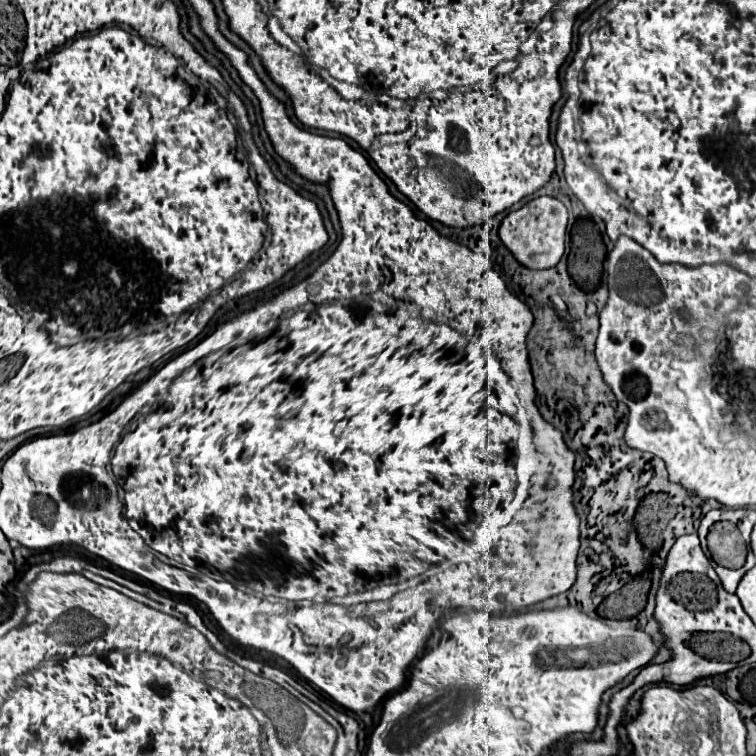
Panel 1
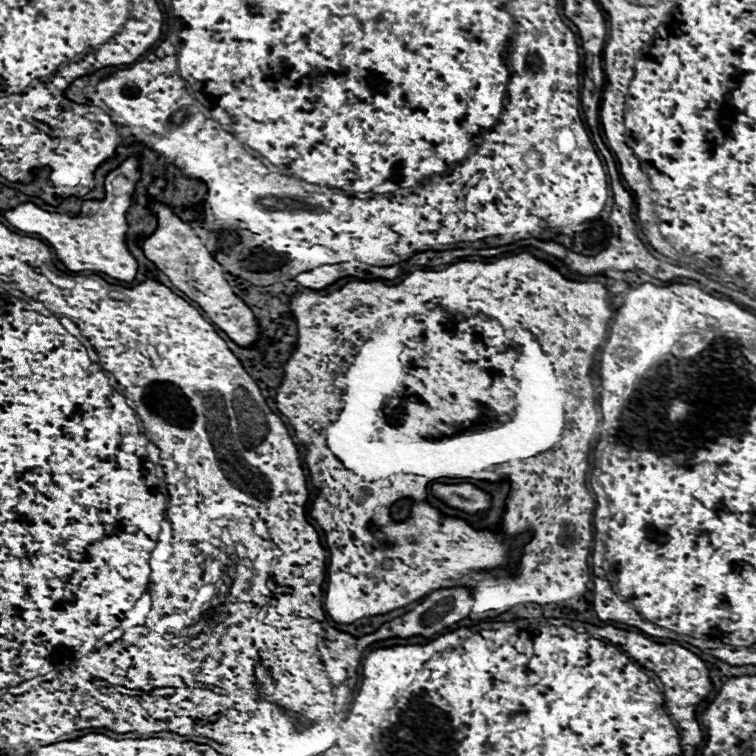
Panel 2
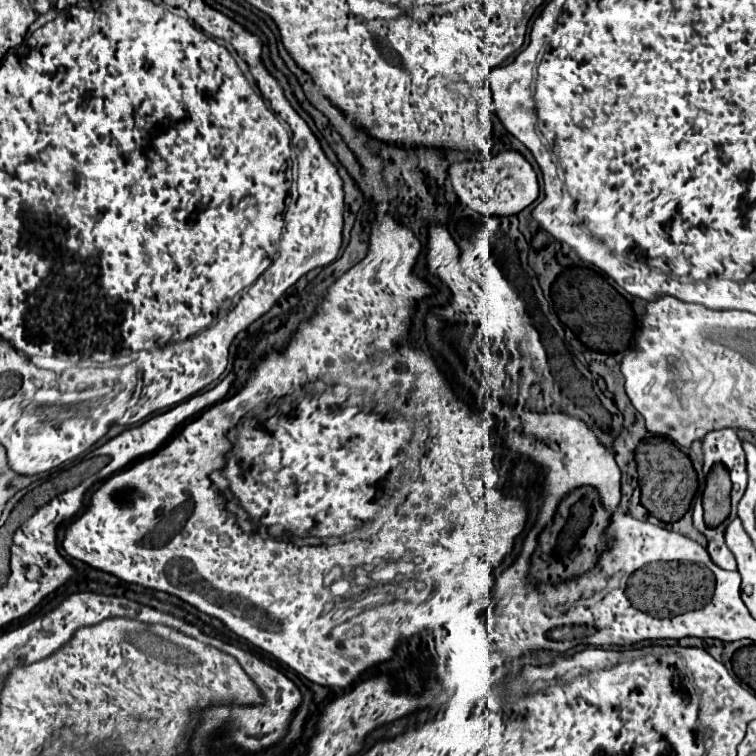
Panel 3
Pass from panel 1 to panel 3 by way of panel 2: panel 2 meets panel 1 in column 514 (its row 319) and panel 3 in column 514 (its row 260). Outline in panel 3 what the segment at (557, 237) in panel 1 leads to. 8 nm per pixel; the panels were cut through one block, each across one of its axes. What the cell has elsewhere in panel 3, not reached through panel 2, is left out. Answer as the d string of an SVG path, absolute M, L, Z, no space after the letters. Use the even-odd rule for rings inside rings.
M514 150L490 154L488 158L480 160L452 164L448 174L460 202L470 210L486 216L516 216L540 196L536 172L524 160L524 156Z

